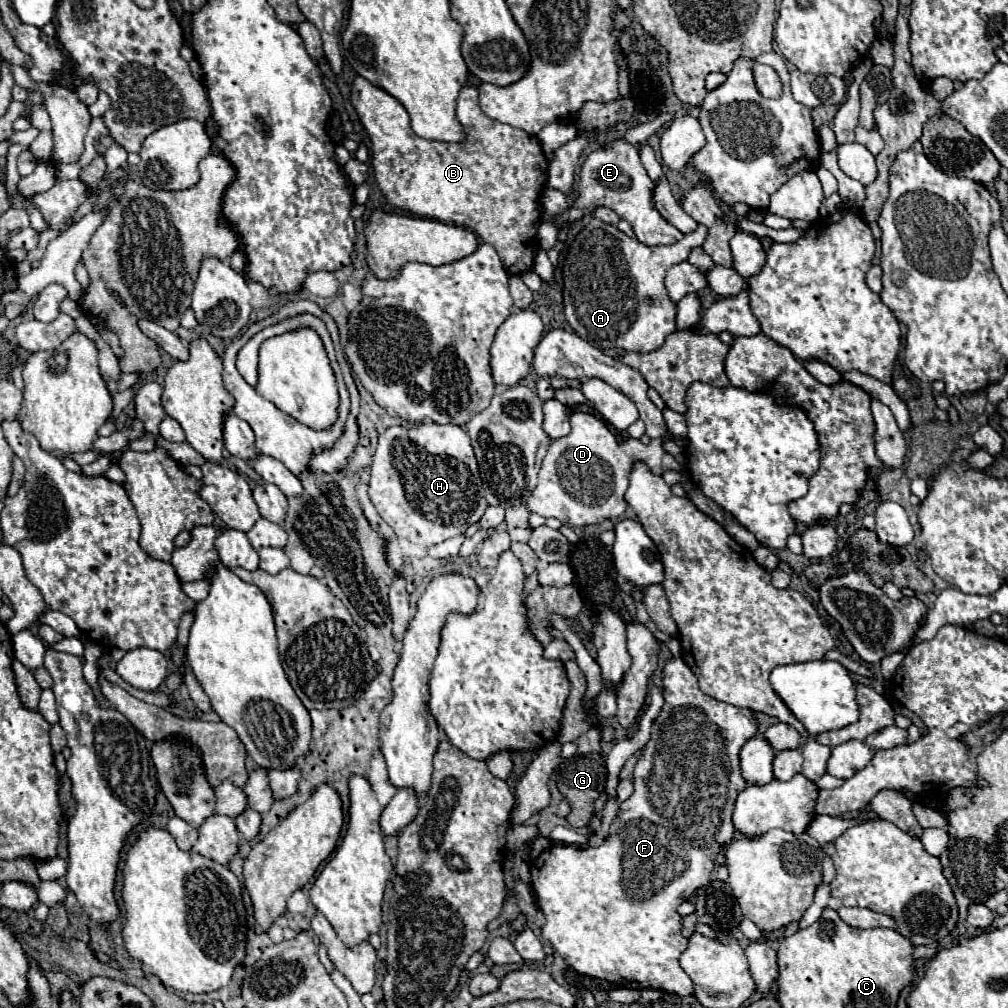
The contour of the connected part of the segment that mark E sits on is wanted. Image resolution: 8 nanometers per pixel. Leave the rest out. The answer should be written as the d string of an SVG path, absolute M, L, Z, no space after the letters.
M615 140L609 148L589 154L589 158L585 160L585 164L581 168L579 198L575 200L575 206L567 214L561 214L557 220L569 224L573 220L583 218L587 212L591 212L599 206L607 206L607 208L615 210L619 218L623 218L631 224L631 228L641 244L645 244L645 246L675 244L683 238L683 234L657 212L655 202L653 202L653 188L655 188L655 182L649 178L647 170L643 168L637 146L629 144L627 140Z

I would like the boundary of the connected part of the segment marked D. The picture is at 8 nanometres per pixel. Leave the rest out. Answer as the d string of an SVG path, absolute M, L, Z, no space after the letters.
M569 412L569 422L571 432L553 440L543 458L539 482L531 492L527 508L545 518L557 518L571 526L589 526L609 518L621 518L627 508L623 496L635 462L647 464L653 474L663 474L661 458L665 454L665 440L657 438L645 446L631 438L625 440L625 444L619 444L601 418L585 412Z

